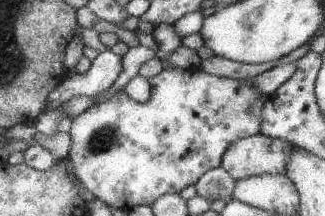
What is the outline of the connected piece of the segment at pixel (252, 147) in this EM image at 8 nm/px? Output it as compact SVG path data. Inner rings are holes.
M257 133L235 141L225 151L220 167L235 182L260 174L285 174L290 150L288 142Z

